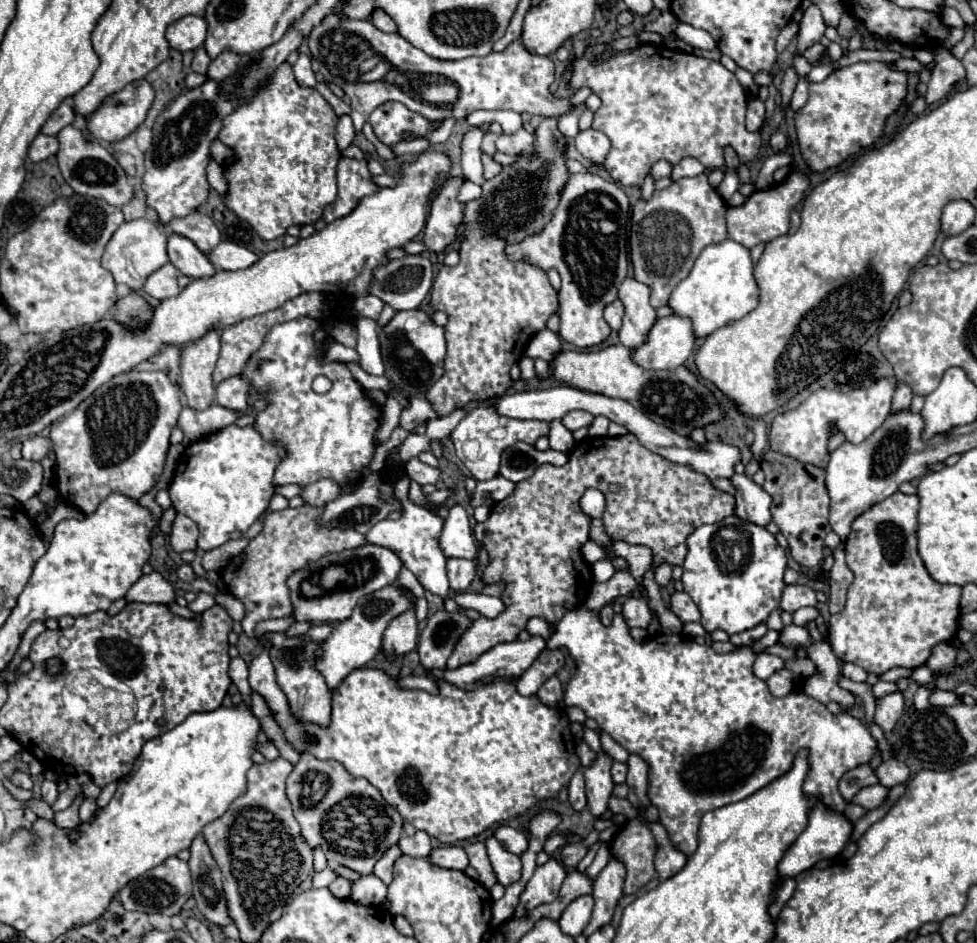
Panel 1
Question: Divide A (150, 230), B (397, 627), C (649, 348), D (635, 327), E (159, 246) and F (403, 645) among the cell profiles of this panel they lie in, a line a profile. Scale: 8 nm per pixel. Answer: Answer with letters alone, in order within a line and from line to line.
A E
B F
C
D

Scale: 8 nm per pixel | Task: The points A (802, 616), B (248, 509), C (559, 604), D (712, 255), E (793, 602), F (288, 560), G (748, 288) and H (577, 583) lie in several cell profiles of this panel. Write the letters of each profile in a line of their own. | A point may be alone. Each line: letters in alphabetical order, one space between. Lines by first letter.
A
B
C H
D G
E
F

